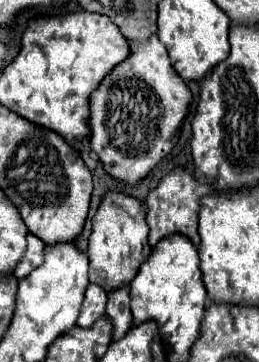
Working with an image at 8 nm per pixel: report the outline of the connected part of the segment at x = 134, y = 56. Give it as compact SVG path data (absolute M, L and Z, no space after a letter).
M156 35L148 39L146 43L130 43L130 55L126 61L118 63L100 83L100 87L90 95L90 145L98 153L100 161L104 163L104 169L118 181L126 183L138 183L142 177L148 175L148 171L158 165L158 161L170 153L174 147L176 131L182 123L182 119L188 113L192 93L184 79L176 75L166 47L160 43Z

